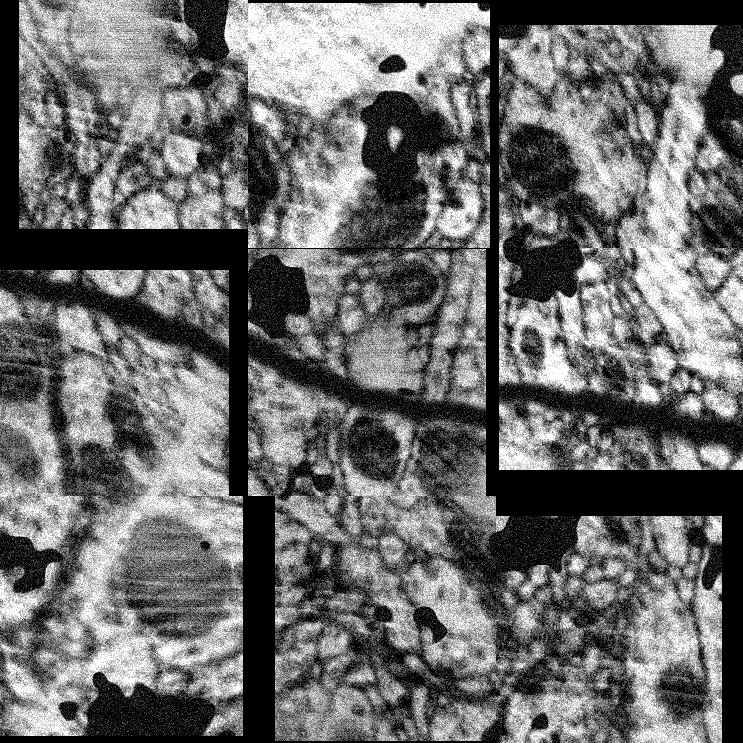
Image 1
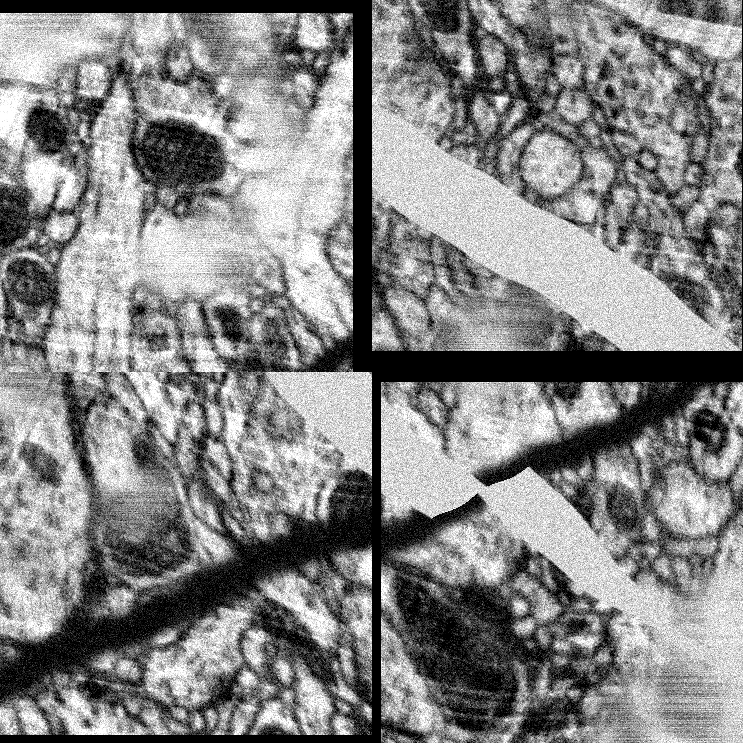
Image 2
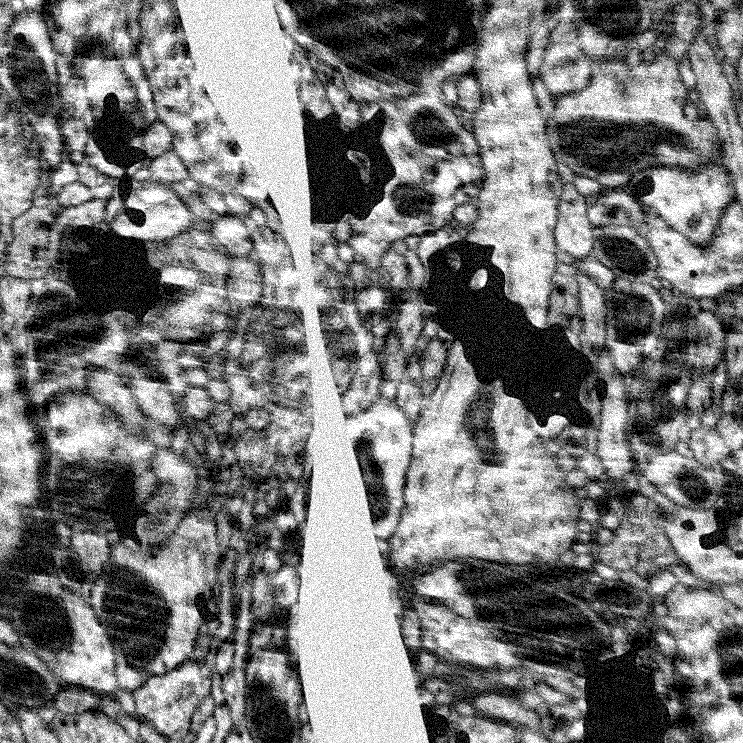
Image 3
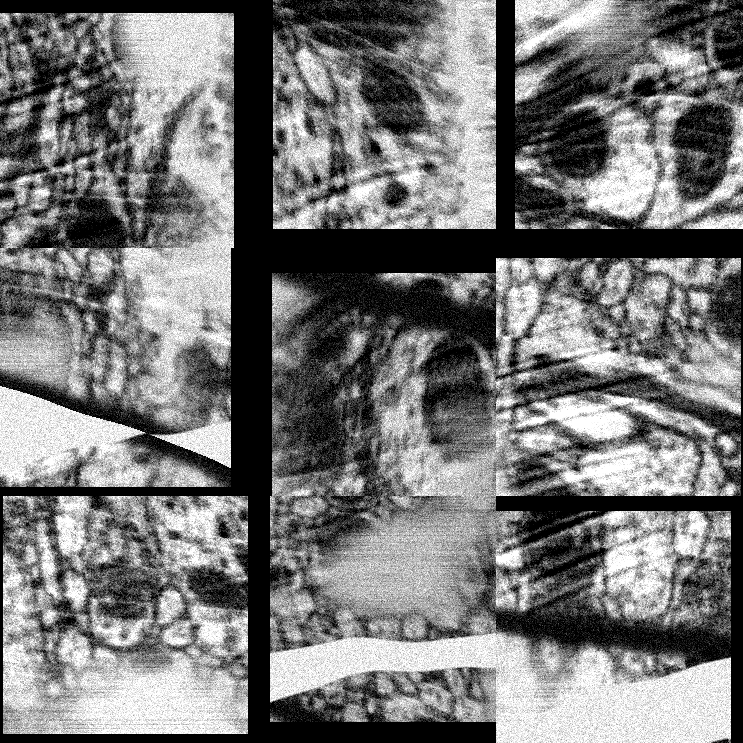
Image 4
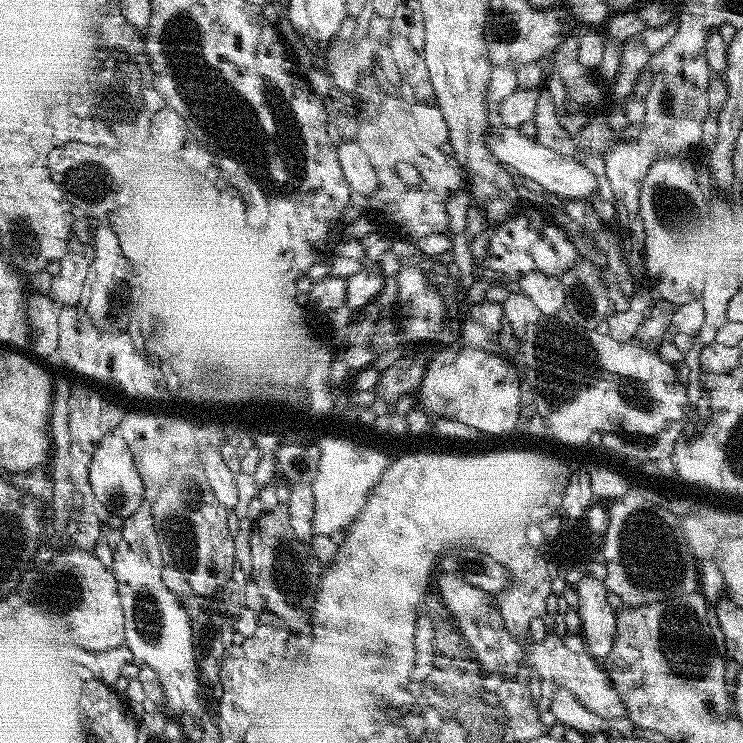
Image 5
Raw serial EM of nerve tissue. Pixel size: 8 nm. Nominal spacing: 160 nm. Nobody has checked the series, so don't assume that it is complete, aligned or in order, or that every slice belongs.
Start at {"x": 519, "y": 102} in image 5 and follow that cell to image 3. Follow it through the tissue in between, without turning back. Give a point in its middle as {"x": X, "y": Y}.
{"x": 564, "y": 69}

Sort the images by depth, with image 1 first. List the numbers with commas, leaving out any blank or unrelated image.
1, 2, 3, 4, 5

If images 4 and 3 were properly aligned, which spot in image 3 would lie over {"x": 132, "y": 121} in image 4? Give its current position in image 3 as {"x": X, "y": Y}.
{"x": 389, "y": 571}

